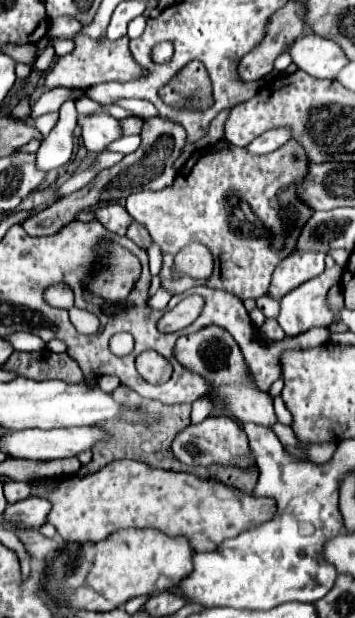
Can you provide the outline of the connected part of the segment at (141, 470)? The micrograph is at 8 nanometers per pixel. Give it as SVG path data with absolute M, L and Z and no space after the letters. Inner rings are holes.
M115 461L103 467L97 473L79 477L79 475L67 475L53 479L51 485L35 485L33 495L45 497L53 503L53 509L47 517L47 523L51 523L57 533L67 543L99 543L105 541L109 535L113 535L119 529L127 527L155 527L167 535L185 535L195 551L215 551L223 539L239 535L239 531L245 531L249 527L255 527L259 523L269 521L275 511L275 499L271 497L255 497L247 495L235 487L229 487L221 483L219 479L203 479L191 473L175 473L175 471L163 471L153 469L141 461Z

